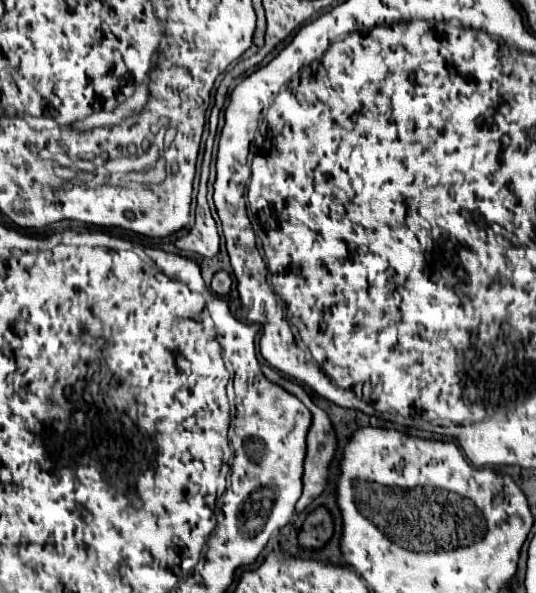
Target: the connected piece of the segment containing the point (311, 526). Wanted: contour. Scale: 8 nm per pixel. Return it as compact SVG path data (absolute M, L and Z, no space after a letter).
M318 507L314 509L298 535L298 541L304 549L320 549L334 533L334 519L332 513L326 507Z

